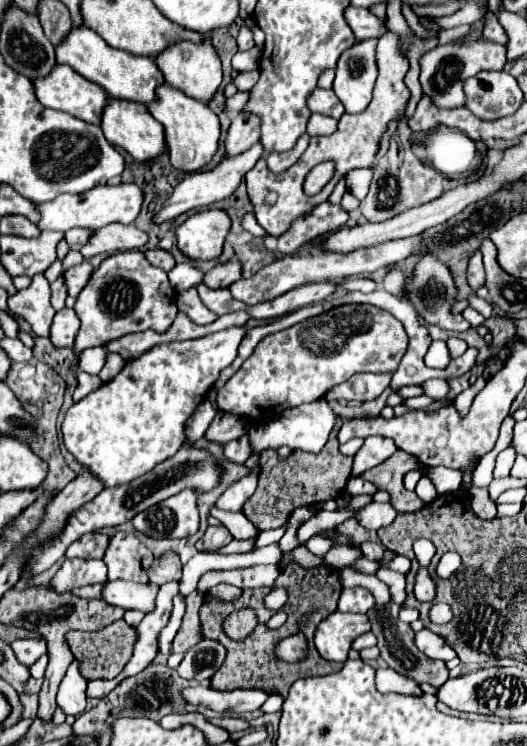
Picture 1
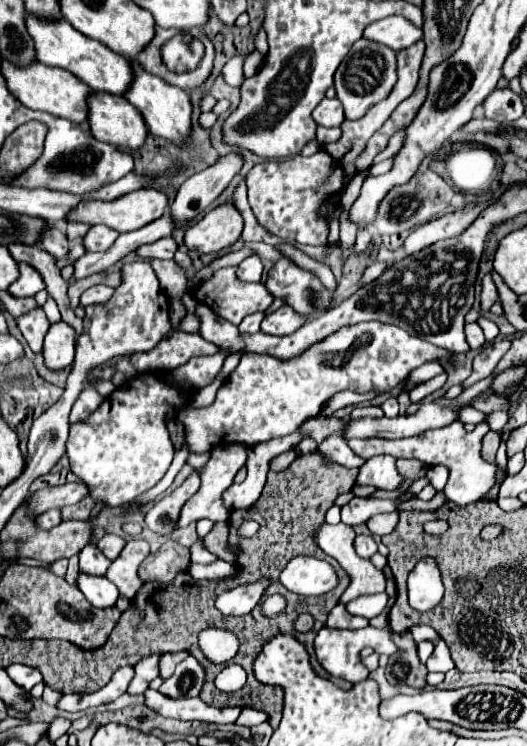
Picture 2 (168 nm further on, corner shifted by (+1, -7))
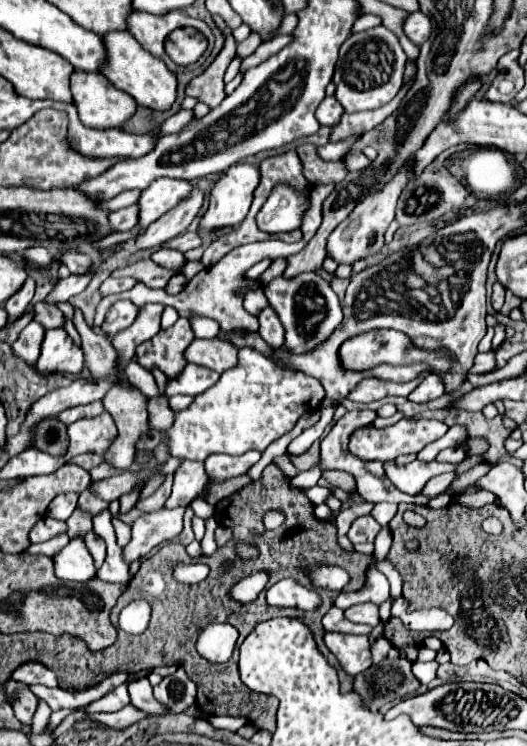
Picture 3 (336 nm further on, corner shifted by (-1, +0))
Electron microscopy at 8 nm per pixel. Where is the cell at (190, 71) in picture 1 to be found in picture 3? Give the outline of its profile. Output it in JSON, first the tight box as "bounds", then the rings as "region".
{"bounds":[127,11,213,73],"region":[[[135,11],[131,13],[129,21],[127,21],[127,31],[141,43],[143,49],[147,49],[153,57],[159,57],[167,63],[167,67],[173,71],[173,73],[179,73],[181,69],[175,67],[171,63],[171,59],[165,55],[165,37],[177,29],[177,27],[197,27],[199,31],[207,31],[207,37],[211,39],[211,47],[213,47],[213,33],[211,33],[211,27],[205,23],[205,21],[199,21],[199,19],[193,19],[193,17],[185,17],[185,13],[181,11],[175,11],[175,13],[167,13],[167,17],[155,17],[151,13],[141,13],[141,11]]]}

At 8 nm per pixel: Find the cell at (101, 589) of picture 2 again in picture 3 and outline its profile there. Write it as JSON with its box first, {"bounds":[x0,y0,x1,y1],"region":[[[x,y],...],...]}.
{"bounds":[53,539,97,581],"region":[[[83,539],[69,541],[69,545],[57,557],[53,557],[53,561],[55,561],[55,571],[59,579],[91,581],[93,577],[97,577],[93,557],[85,549]]]}

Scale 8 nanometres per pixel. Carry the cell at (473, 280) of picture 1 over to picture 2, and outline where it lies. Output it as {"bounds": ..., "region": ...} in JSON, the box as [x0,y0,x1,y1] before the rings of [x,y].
{"bounds":[481,274,499,312],"region":[[[487,274],[483,278],[483,290],[481,290],[481,308],[487,312],[495,302],[499,302],[499,292],[491,280],[491,276]]]}

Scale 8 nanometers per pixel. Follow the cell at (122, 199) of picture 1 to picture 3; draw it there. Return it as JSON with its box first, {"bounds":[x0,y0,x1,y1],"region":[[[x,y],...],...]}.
{"bounds":[137,179,191,229],"region":[[[159,179],[153,181],[147,189],[141,191],[137,205],[139,205],[139,225],[145,229],[155,219],[159,219],[167,209],[175,207],[187,193],[191,191],[189,181],[179,179]]]}

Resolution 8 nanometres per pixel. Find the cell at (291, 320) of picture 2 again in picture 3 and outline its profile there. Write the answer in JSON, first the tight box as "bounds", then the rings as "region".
{"bounds":[259,307,285,347],"region":[[[265,307],[263,313],[259,313],[259,335],[269,347],[279,347],[285,341],[285,327],[279,321],[279,315],[275,309]]]}

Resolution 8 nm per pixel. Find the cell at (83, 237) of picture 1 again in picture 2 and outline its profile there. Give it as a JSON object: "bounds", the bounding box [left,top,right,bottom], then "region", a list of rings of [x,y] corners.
{"bounds":[83,224,119,252],"region":[[[95,224],[85,236],[83,236],[83,244],[87,248],[87,252],[103,252],[107,250],[113,240],[117,240],[119,232],[105,226],[105,224]]]}

